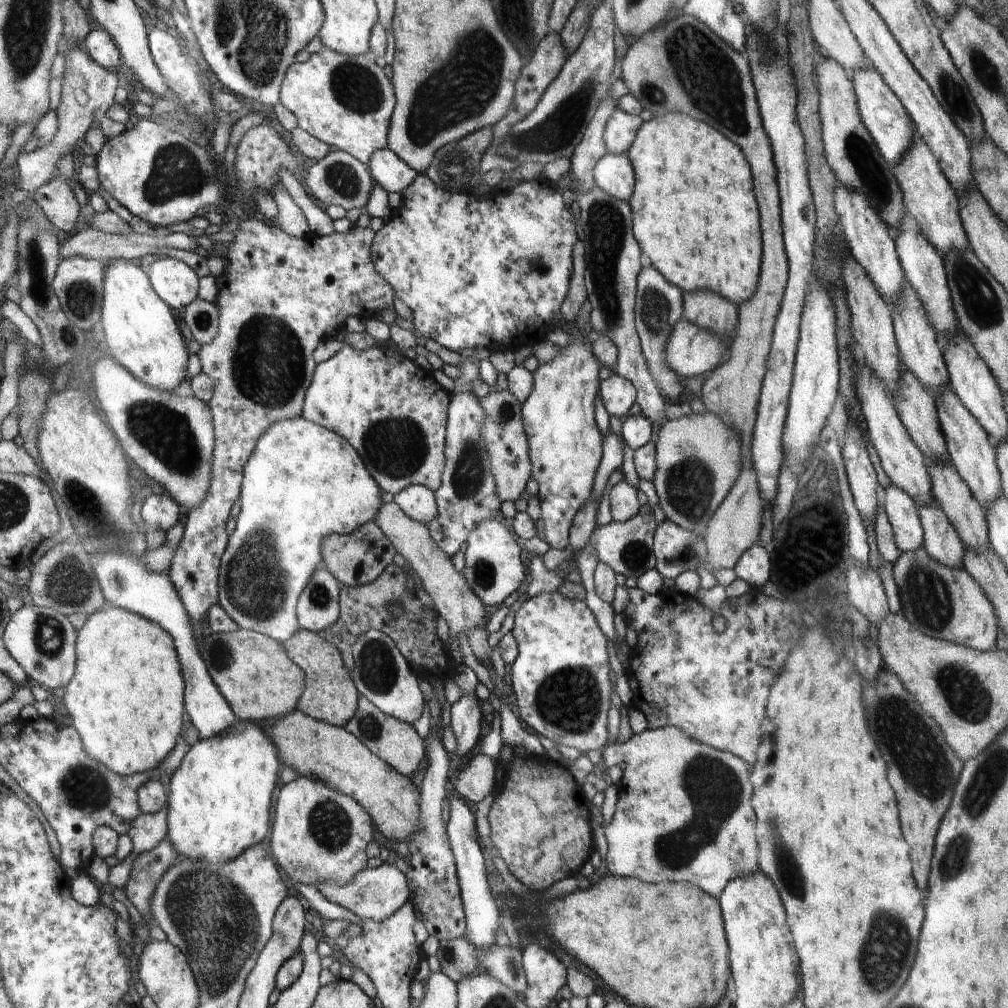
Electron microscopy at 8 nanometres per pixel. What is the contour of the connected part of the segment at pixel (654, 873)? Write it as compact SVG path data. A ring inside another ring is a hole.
M666 725L659 729L646 729L640 734L634 733L629 740L618 746L618 760L624 760L626 768L618 783L618 801L612 821L604 826L604 834L608 843L606 864L611 875L621 877L636 877L647 883L663 882L688 882L692 886L698 885L713 897L720 898L732 878L746 876L757 872L758 867L758 842L756 841L756 814L752 808L752 784L748 776L748 764L741 757L722 750L717 750L710 745L695 741L682 729Z

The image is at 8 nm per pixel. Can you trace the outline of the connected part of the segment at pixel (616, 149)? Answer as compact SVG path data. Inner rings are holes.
M621 109L614 111L612 118L605 124L604 142L608 148L607 153L626 155L643 124L640 115L631 115Z

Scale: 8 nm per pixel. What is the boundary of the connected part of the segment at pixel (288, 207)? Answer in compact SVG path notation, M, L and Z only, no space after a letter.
M274 190L273 198L279 210L279 216L276 217L278 227L296 238L309 236L311 234L310 227L296 202L294 202L286 190Z

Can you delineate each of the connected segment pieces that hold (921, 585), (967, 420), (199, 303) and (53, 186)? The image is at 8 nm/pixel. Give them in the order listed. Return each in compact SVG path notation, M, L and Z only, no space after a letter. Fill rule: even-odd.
M924 546L914 552L901 552L893 566L893 577L899 590L902 616L914 629L978 651L996 646L999 633L994 605L974 577L962 567L950 568L935 561Z
M951 387L942 389L935 400L948 448L948 458L969 485L976 499L987 509L998 495L1002 495L1001 474L997 467L992 439L977 417L965 407L961 397Z
M196 298L183 311L181 317L192 338L201 345L215 340L219 327L219 312L213 302Z
M58 171L56 177L39 188L33 198L44 207L48 218L58 230L68 234L74 232L78 222L78 203L69 182Z

